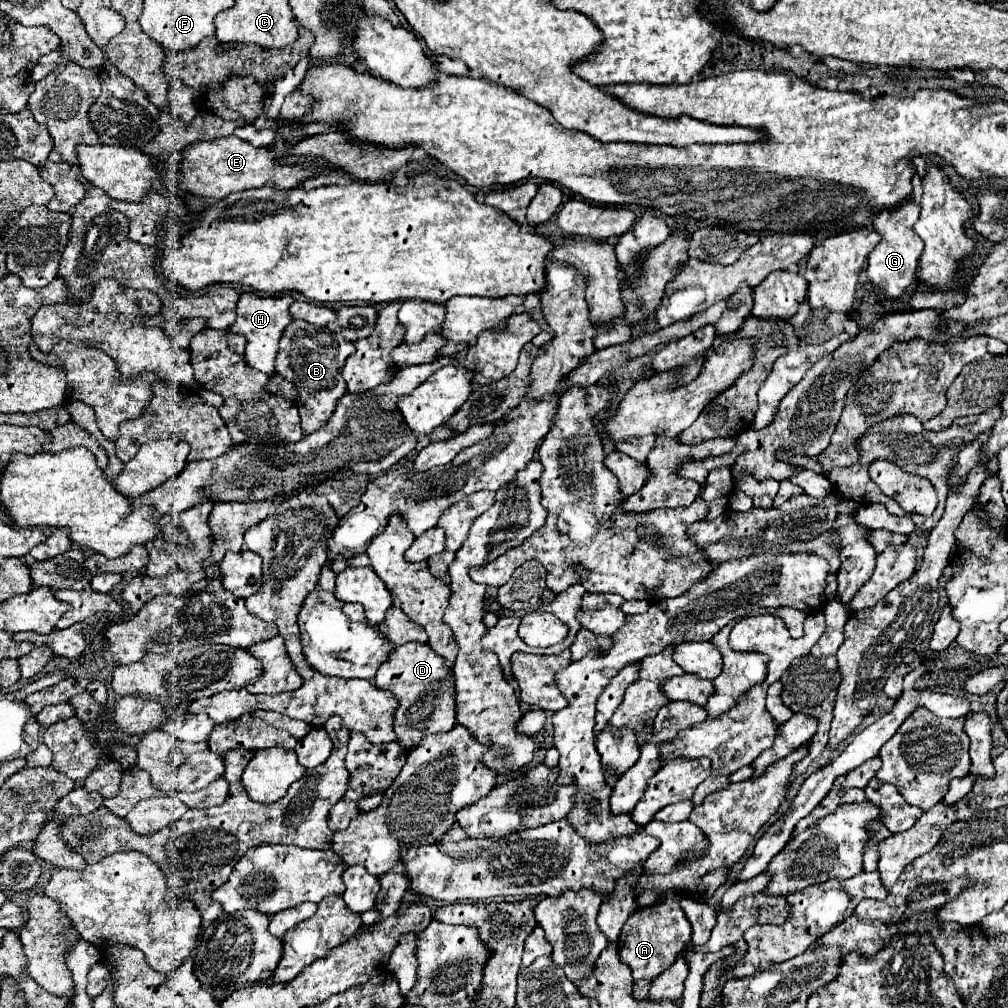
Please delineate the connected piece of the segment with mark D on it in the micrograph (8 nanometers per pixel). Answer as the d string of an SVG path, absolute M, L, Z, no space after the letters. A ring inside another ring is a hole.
M407 643L407 645L397 647L391 653L389 661L379 667L375 683L381 689L393 691L395 697L399 699L399 709L395 711L393 727L395 727L399 745L403 745L407 751L413 749L423 737L433 735L433 733L445 733L455 725L455 707L457 707L455 705L455 681L451 677L451 669L447 669L445 661L429 645L425 645L425 643Z

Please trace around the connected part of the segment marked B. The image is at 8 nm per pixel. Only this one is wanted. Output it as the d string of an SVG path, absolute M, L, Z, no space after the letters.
M295 319L283 333L279 355L275 361L275 371L285 379L293 381L299 389L299 415L303 433L315 433L321 429L335 411L335 403L339 397L347 393L347 383L341 377L341 369L345 359L355 351L355 345L347 341L341 333L331 333L325 327L315 327L307 321Z

